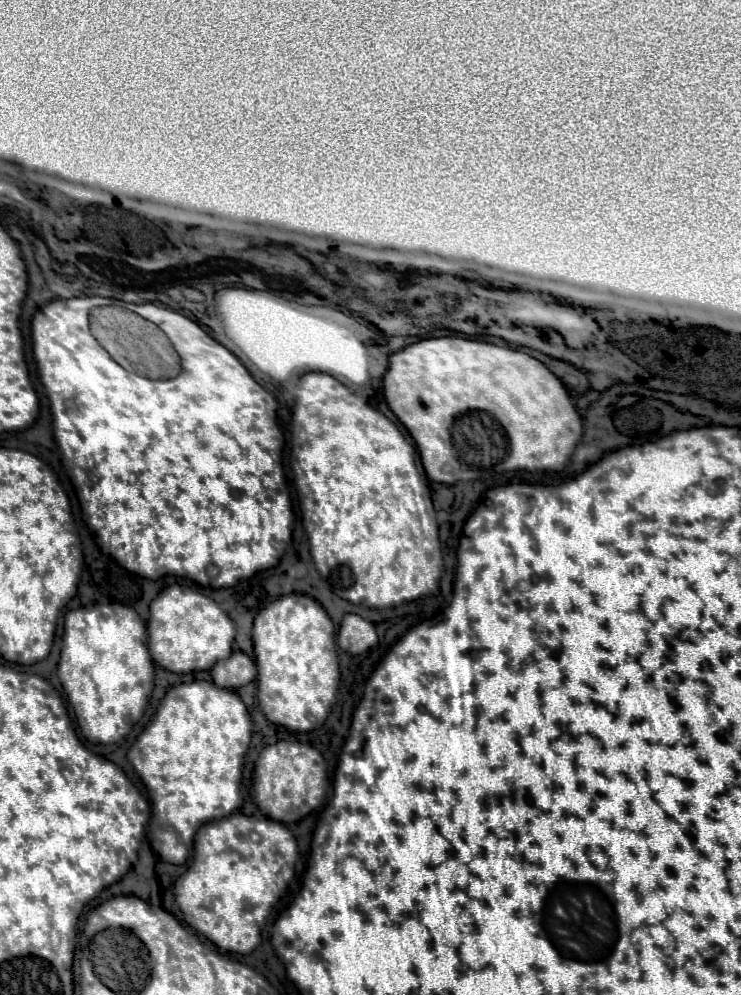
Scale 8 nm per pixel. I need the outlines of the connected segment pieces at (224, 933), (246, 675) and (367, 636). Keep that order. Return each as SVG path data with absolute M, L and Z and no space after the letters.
M236 812L232 813L230 817L226 817L226 819L220 819L220 821L224 821L224 823L204 823L204 825L198 829L196 839L194 839L193 863L184 875L180 875L180 877L176 879L176 883L174 883L174 893L176 893L176 903L178 903L178 907L180 907L182 913L184 913L184 921L186 921L192 929L196 929L198 933L206 935L214 945L218 945L218 947L224 949L224 951L232 951L232 953L242 953L242 955L246 955L246 953L252 953L254 947L260 943L260 929L262 929L262 923L265 923L270 916L271 909L279 902L282 895L284 895L288 881L296 877L294 865L298 858L298 845L296 845L294 835L290 833L290 829L284 827L282 823L278 823L278 821L272 821L272 819L260 819L254 816L244 815L244 813L241 812Z
M234 651L228 659L222 659L212 667L214 683L224 689L238 689L250 683L254 677L256 677L254 661L242 651Z
M356 613L344 615L338 629L338 645L350 655L360 655L378 643L374 625Z

